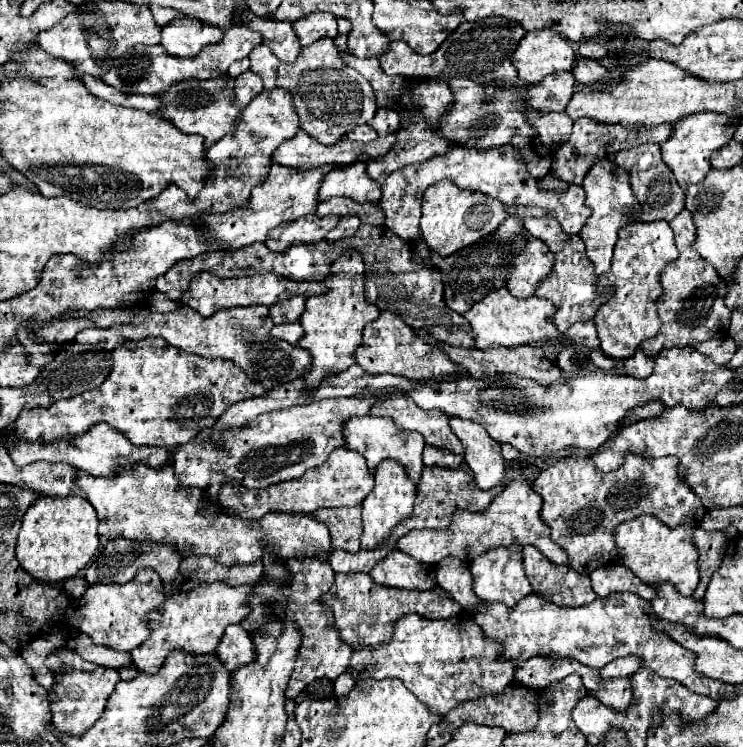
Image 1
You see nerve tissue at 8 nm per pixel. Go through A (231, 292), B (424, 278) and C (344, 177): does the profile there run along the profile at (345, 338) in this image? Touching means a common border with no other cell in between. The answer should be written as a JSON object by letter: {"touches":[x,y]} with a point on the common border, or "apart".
{"A":{"touches":[319,294]},"B":{"touches":[363,274]},"C":"apart"}

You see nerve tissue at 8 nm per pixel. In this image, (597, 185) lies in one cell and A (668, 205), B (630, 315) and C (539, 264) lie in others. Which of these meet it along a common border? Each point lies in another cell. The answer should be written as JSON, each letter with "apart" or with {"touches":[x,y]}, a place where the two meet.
{"A":{"touches":[630,183]},"B":{"touches":[615,245]},"C":"apart"}

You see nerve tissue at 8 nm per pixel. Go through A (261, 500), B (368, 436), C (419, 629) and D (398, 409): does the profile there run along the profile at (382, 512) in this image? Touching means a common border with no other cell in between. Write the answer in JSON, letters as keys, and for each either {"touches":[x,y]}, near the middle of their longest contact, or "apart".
{"A":{"touches":[371,489]},"B":{"touches":[401,466]},"C":"apart","D":"apart"}

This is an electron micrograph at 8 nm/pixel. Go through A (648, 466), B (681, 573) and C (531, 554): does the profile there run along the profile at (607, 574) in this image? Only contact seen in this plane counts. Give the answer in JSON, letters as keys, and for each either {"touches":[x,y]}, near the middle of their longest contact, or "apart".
{"A":{"touches":[598,567]},"B":{"touches":[633,573]},"C":{"touches":[591,586]}}

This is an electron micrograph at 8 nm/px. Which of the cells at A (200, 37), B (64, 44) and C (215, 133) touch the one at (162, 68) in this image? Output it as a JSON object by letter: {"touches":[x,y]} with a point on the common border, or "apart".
{"A":{"touches":[189,56]},"B":{"touches":[125,51]},"C":{"touches":[191,79]}}

